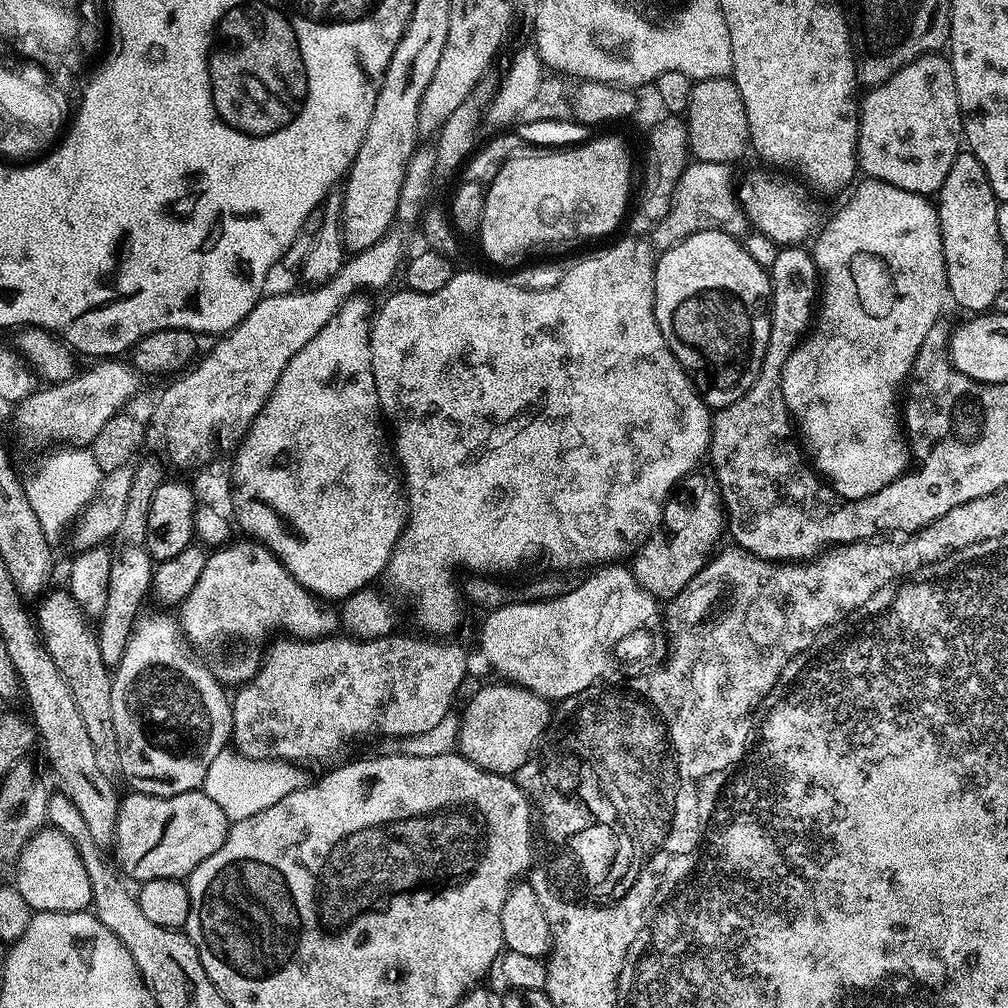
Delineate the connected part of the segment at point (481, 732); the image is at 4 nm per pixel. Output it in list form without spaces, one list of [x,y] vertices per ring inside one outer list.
[[[496,682],[480,688],[468,700],[464,712],[460,717],[460,738],[458,741],[459,755],[465,756],[474,766],[499,776],[512,776],[534,754],[534,749],[539,745],[548,722],[552,718],[552,708],[549,701],[543,700],[538,694],[520,688],[516,684]]]

